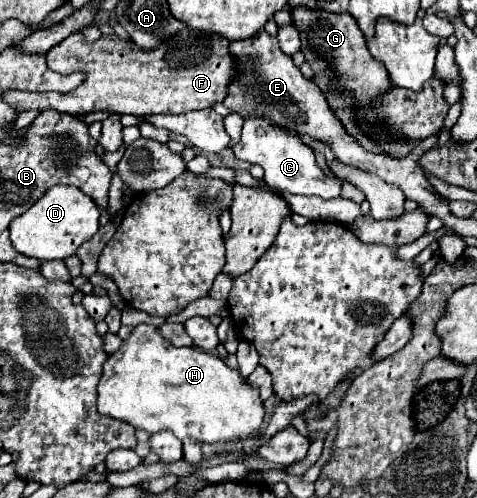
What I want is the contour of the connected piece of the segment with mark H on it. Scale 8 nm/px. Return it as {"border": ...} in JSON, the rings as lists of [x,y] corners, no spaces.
{"border":[[[140,323],[132,329],[120,349],[102,365],[102,377],[98,381],[98,411],[104,417],[126,421],[136,429],[148,433],[172,431],[178,439],[194,437],[200,445],[224,445],[236,437],[250,437],[262,429],[264,405],[258,389],[244,383],[238,371],[232,371],[220,357],[204,353],[196,347],[176,347],[158,333],[154,325]]]}

